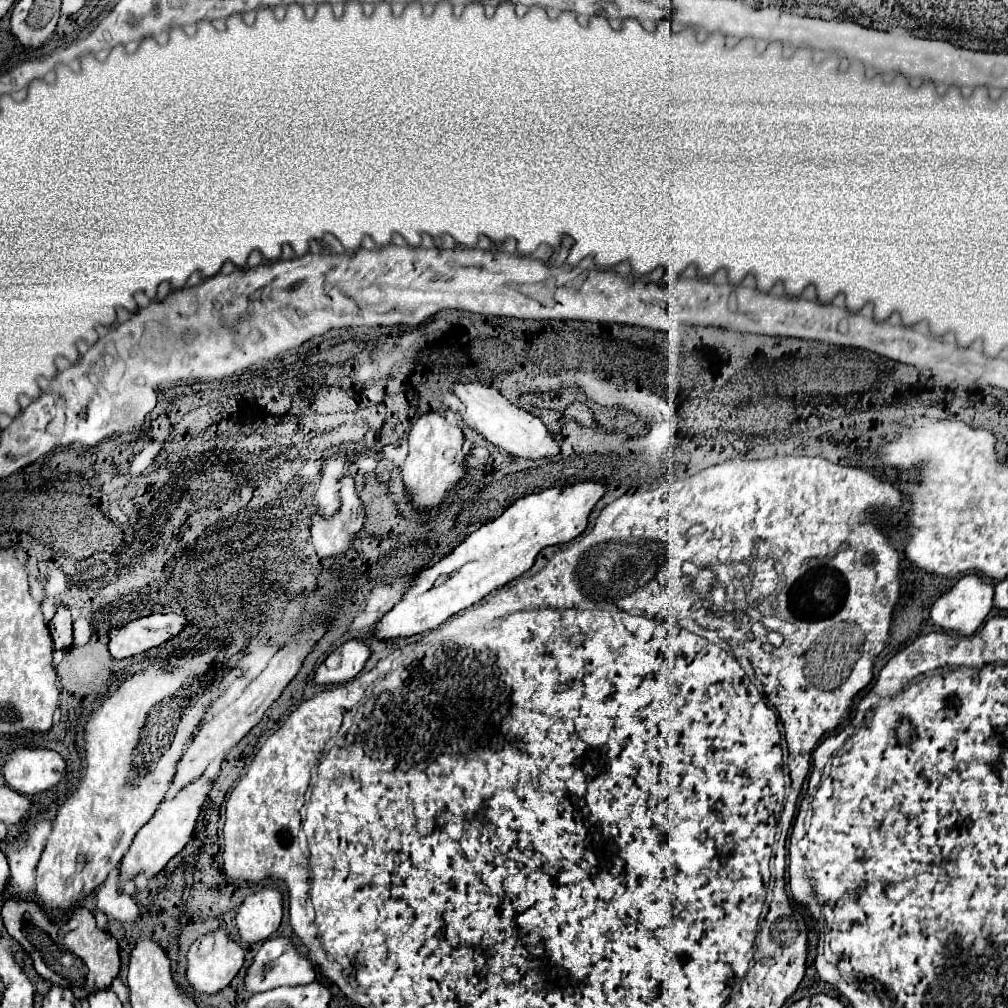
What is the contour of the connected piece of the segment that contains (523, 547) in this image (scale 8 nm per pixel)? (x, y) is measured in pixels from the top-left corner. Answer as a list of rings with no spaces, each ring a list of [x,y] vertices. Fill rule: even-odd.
[[[581,481],[567,487],[551,487],[539,493],[517,499],[501,517],[485,523],[471,533],[455,551],[441,559],[431,569],[417,575],[413,587],[403,599],[375,623],[377,639],[411,637],[439,627],[445,619],[479,603],[491,591],[507,585],[531,569],[543,547],[561,545],[579,537],[589,523],[595,503],[607,493],[607,487],[597,481]]]

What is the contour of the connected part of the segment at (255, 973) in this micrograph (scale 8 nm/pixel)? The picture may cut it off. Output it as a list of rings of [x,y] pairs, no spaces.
[[[277,937],[277,939],[269,939],[263,943],[263,947],[259,949],[259,953],[255,955],[247,977],[245,977],[245,987],[251,993],[261,993],[261,991],[269,991],[281,985],[307,985],[315,981],[315,967],[313,963],[301,955],[293,943],[285,937]]]

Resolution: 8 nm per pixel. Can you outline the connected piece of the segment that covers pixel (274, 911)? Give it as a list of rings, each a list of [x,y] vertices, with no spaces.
[[[265,887],[249,895],[237,911],[235,923],[245,943],[257,943],[271,937],[283,919],[283,895]]]

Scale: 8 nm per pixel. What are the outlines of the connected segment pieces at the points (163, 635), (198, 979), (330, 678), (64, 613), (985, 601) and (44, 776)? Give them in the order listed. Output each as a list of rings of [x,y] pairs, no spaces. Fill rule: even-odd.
[[[155,613],[139,617],[123,627],[109,629],[109,651],[115,659],[125,659],[157,647],[181,633],[181,623],[185,619],[177,613]]]
[[[219,929],[215,933],[201,935],[191,945],[191,949],[187,953],[187,979],[197,991],[217,993],[235,979],[235,975],[241,971],[243,963],[245,963],[245,951],[241,949],[241,945],[237,945],[227,931]]]
[[[363,639],[345,641],[319,665],[315,673],[315,683],[345,683],[361,673],[369,657],[371,649]]]
[[[59,605],[55,617],[47,623],[55,649],[69,649],[73,645],[73,625],[71,625],[71,611],[65,605]]]
[[[965,575],[961,577],[953,589],[949,589],[945,595],[941,595],[933,609],[931,609],[931,621],[933,625],[945,629],[945,631],[955,631],[965,637],[973,635],[993,609],[993,585],[981,579],[979,575]]]
[[[17,747],[7,755],[1,771],[11,789],[23,795],[35,795],[61,781],[65,761],[51,749]]]

